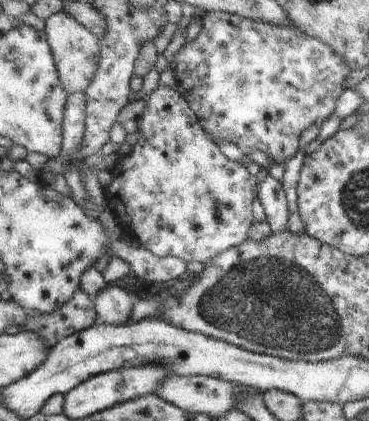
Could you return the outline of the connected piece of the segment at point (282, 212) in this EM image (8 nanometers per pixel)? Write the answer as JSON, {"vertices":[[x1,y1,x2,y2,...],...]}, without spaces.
{"vertices":[[267,172,263,181,257,184,256,197,263,208,264,220,269,225,271,233,281,233,287,230,287,217,290,211,285,205,286,199,281,182,275,180]]}

